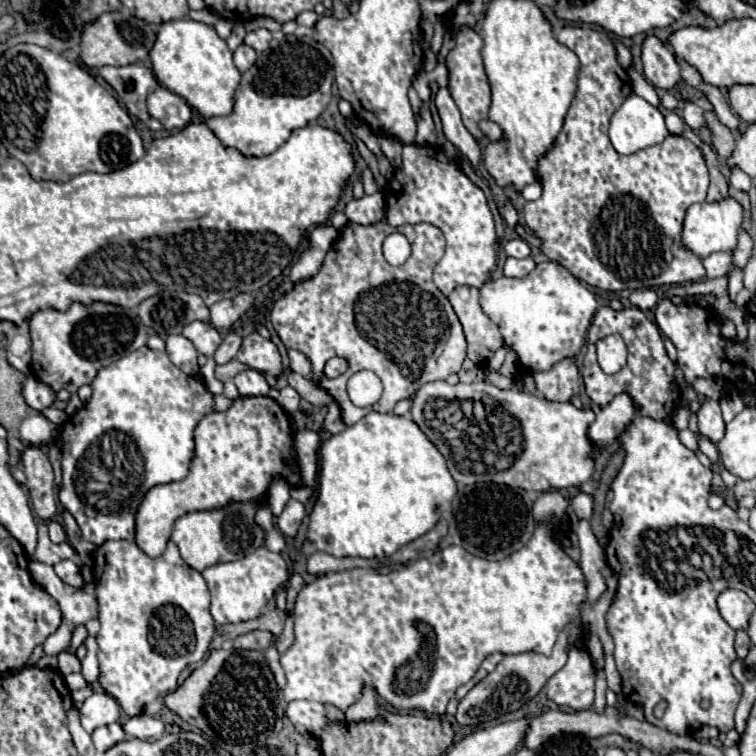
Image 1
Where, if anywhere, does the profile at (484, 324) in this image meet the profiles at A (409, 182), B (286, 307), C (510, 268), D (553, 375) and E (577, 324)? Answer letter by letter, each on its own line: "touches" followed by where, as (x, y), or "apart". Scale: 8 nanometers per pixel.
A: touches (460, 286)
B: touches (460, 323)
C: apart
D: apart
E: touches (490, 318)

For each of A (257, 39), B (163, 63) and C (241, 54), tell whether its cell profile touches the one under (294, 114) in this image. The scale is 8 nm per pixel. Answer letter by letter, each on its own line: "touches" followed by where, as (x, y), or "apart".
A: touches (268, 46)
B: touches (233, 105)
C: touches (252, 66)

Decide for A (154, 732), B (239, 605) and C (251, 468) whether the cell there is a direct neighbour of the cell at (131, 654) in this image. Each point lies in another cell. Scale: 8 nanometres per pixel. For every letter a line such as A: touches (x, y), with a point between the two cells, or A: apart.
A: touches (135, 715)
B: touches (210, 598)
C: touches (147, 553)

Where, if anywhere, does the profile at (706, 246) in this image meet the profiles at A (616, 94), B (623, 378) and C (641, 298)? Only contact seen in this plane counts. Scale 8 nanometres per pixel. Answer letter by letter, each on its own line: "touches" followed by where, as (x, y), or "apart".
A: touches (682, 231)
B: apart
C: apart

